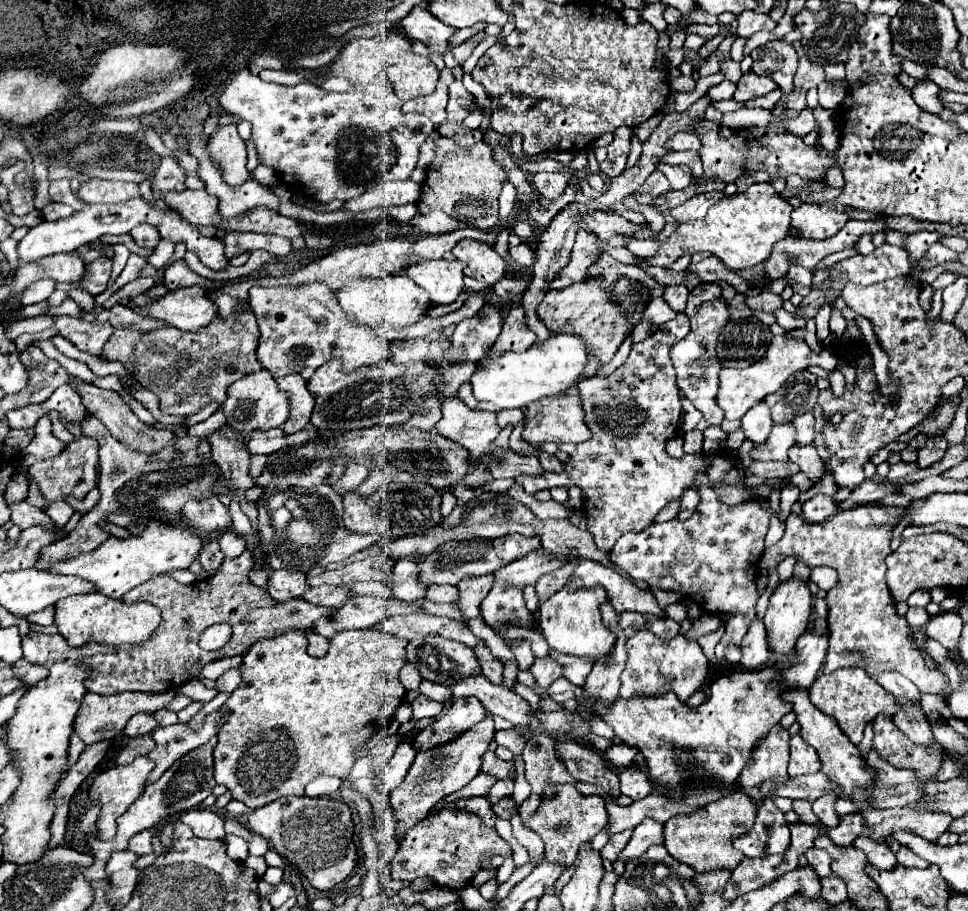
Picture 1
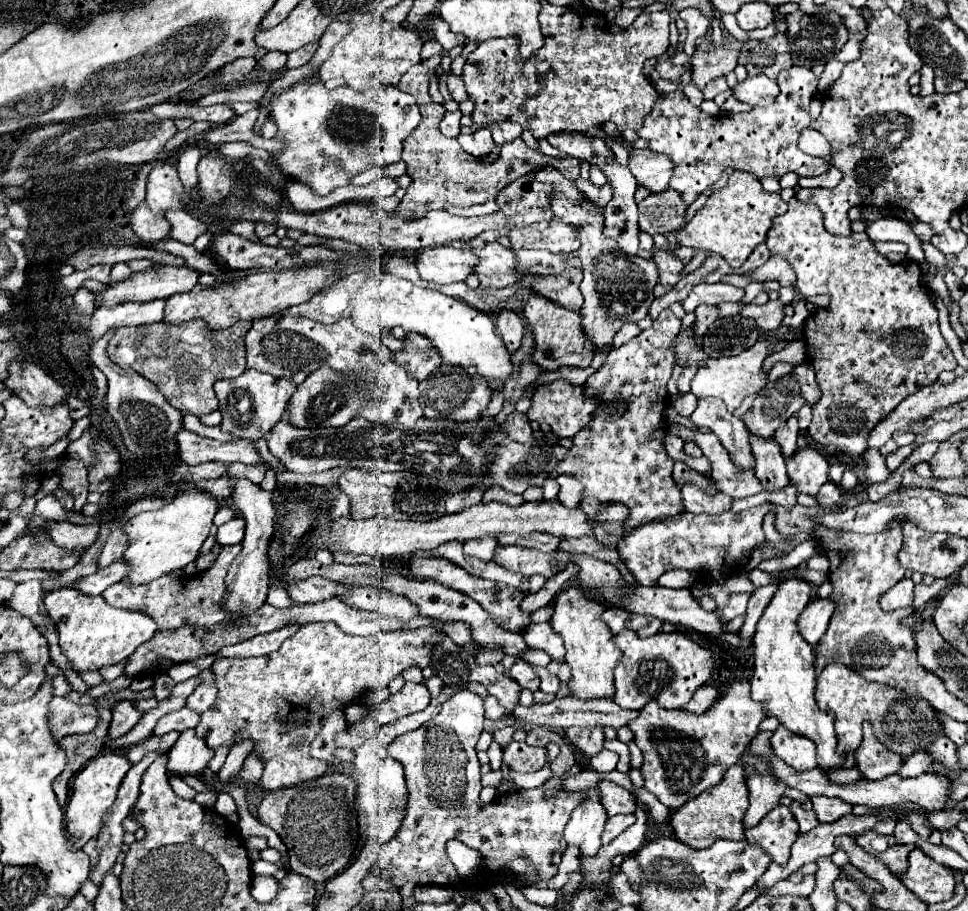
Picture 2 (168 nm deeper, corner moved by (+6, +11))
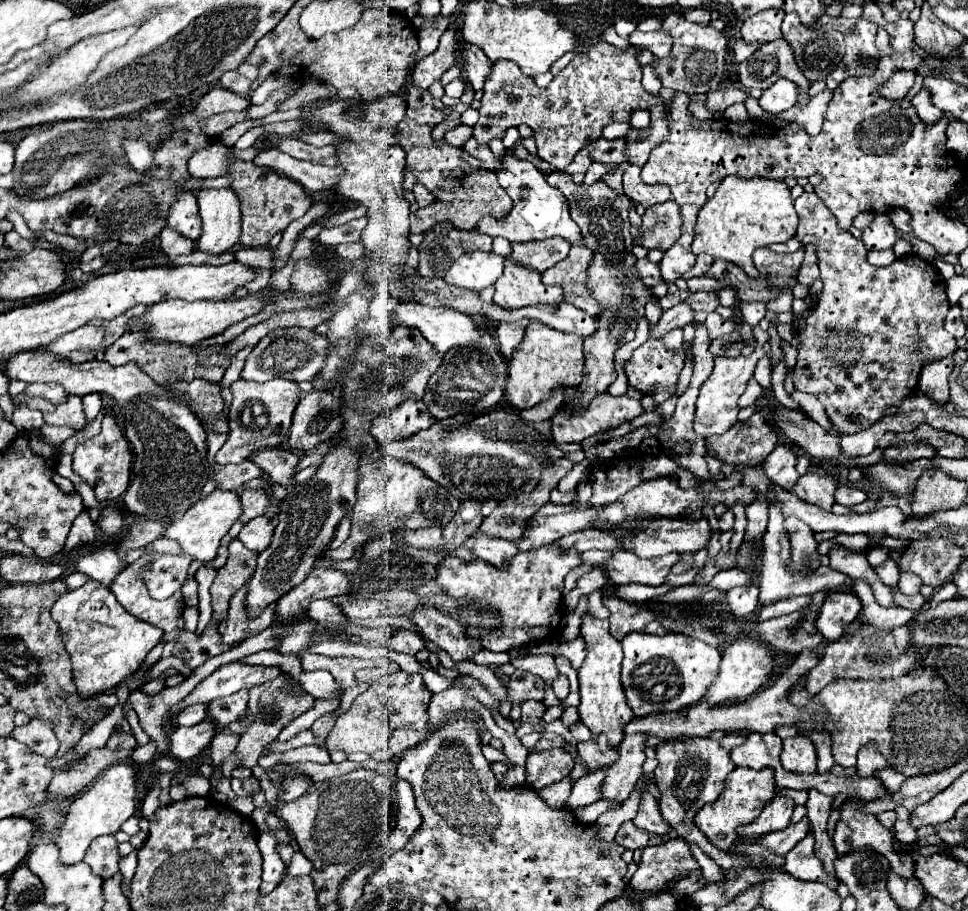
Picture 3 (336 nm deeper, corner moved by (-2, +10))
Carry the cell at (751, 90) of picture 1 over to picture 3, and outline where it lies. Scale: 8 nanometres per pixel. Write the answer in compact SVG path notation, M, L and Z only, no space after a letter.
M776 80L770 88L766 88L760 96L760 106L768 112L784 112L796 104L796 84L790 80Z

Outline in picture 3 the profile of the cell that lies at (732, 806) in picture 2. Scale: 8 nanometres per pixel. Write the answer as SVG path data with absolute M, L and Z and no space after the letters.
M736 768L728 776L728 784L724 792L718 796L716 802L706 804L698 810L694 824L700 828L700 832L718 848L728 850L736 840L736 828L750 824L764 808L764 804L774 796L776 784L774 784L774 772L764 770L752 770L752 768Z

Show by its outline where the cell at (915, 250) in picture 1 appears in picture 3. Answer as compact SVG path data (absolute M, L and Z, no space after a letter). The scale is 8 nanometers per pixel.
M876 214L876 218L864 228L862 240L868 250L892 248L898 240L898 234L896 234L896 228L892 226L888 214Z

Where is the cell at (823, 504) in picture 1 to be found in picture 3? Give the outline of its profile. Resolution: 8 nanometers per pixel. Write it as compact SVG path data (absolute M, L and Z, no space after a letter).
M844 484L844 486L838 486L838 488L836 488L834 498L836 498L838 504L842 504L842 506L846 506L846 508L852 508L852 506L864 502L864 500L866 500L866 494L864 494L860 488L852 488L852 486L846 486L846 484Z

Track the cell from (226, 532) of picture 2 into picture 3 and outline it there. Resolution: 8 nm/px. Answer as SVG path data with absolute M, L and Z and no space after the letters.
M258 516L254 520L250 520L248 524L244 524L244 528L238 534L238 540L254 552L262 552L270 540L272 540L272 522L268 520L268 516Z

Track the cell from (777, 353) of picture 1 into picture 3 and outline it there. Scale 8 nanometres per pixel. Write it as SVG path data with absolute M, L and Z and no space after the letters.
M756 346L754 352L746 358L746 356L738 356L738 358L714 358L714 370L710 374L710 378L700 386L700 396L696 402L696 420L694 420L694 430L696 434L708 438L712 434L722 434L726 432L732 424L738 422L738 398L742 396L742 392L748 386L748 380L754 374L754 368L758 364L758 360L766 356L766 352L762 350L762 346Z

